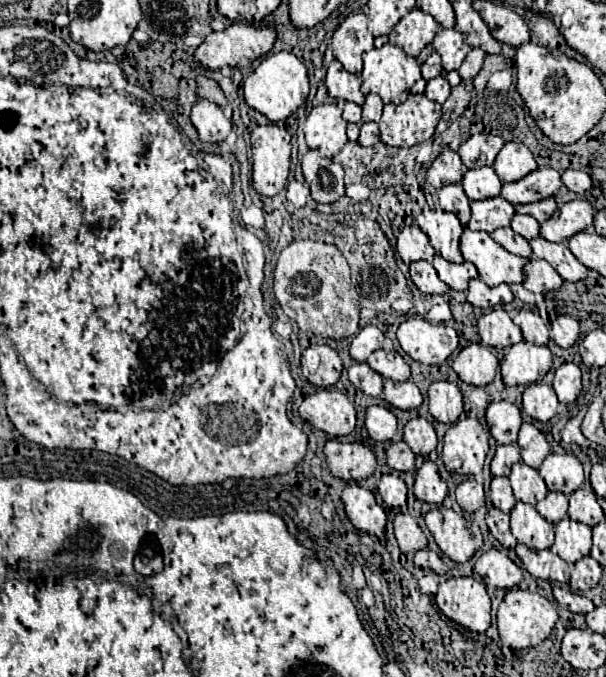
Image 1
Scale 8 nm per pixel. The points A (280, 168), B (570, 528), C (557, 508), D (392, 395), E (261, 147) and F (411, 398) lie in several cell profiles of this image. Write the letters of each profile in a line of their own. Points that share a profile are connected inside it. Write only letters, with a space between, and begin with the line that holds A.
A E
B
C
D F

